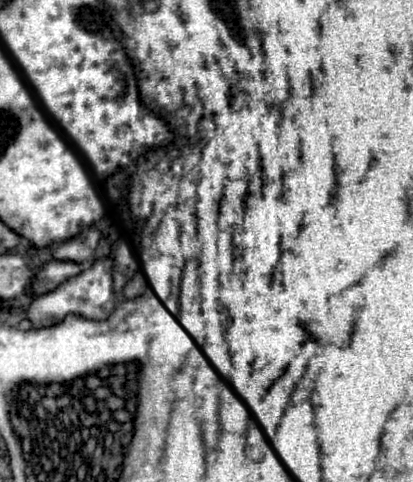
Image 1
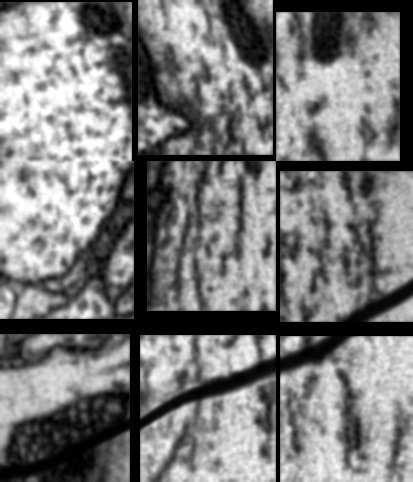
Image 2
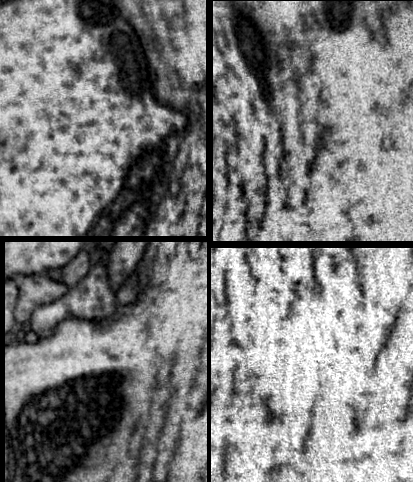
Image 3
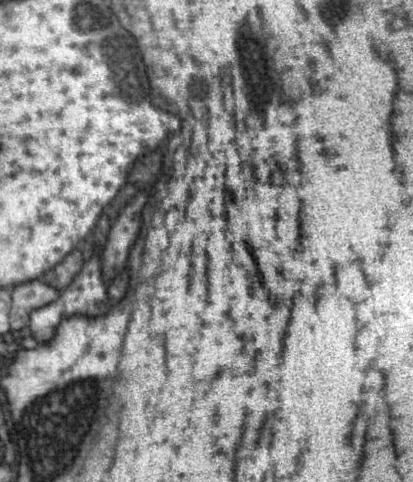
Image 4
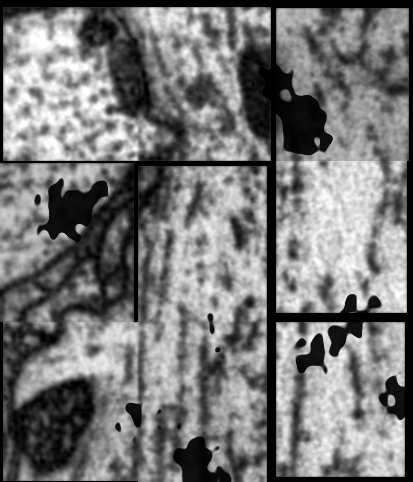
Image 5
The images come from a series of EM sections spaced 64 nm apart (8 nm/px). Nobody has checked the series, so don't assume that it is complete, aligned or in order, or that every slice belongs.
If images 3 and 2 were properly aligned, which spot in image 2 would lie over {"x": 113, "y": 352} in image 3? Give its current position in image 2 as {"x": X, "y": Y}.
{"x": 107, "y": 377}

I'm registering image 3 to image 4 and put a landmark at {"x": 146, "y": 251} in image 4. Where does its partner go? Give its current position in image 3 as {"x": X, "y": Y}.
{"x": 153, "y": 257}

